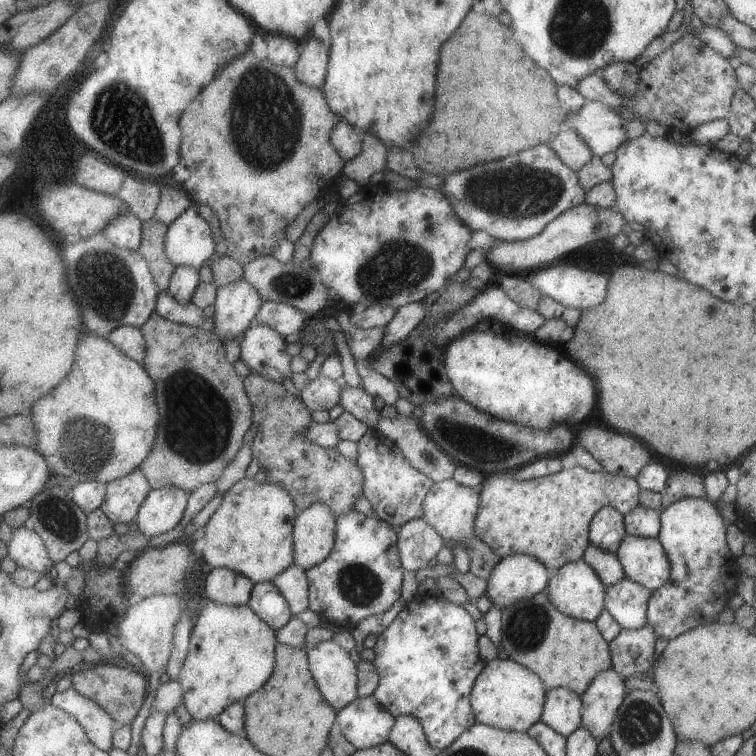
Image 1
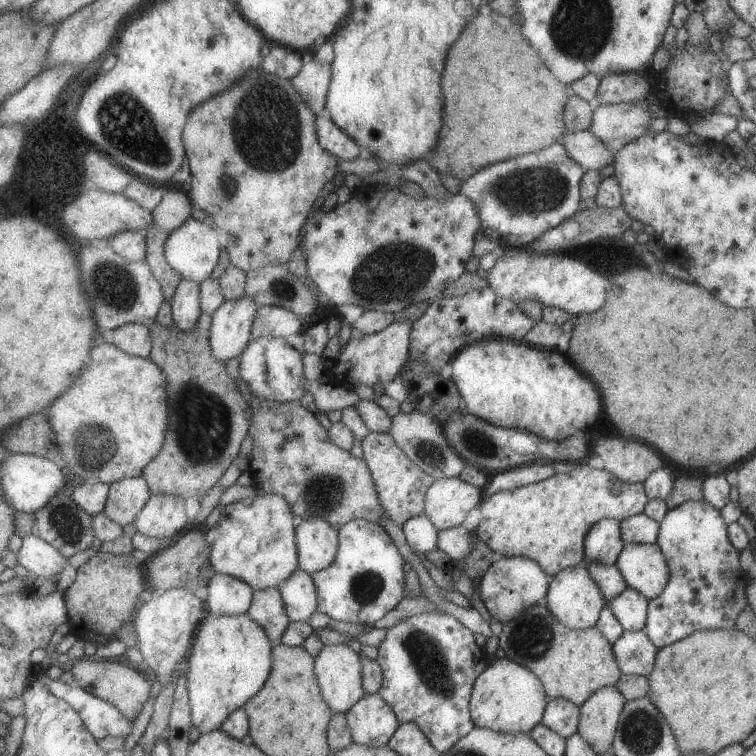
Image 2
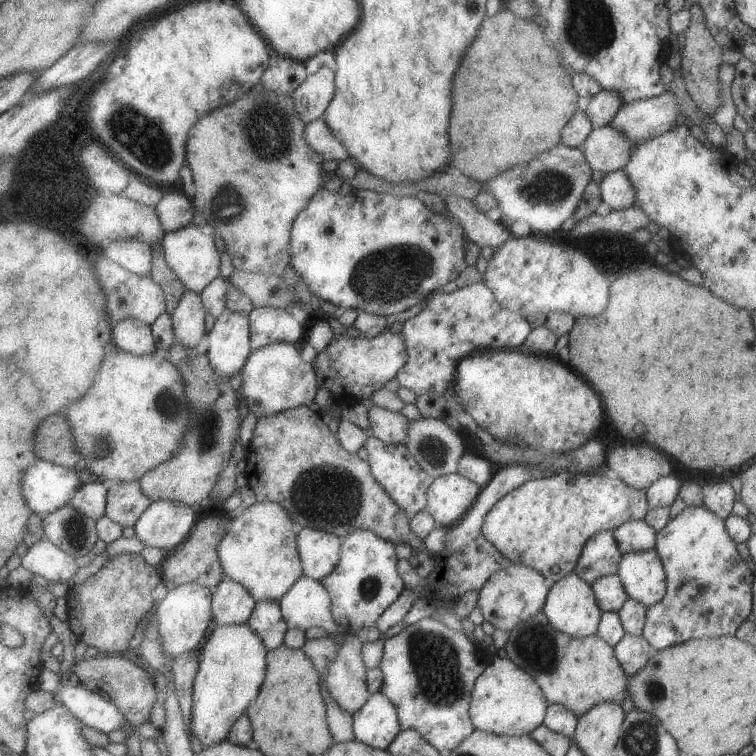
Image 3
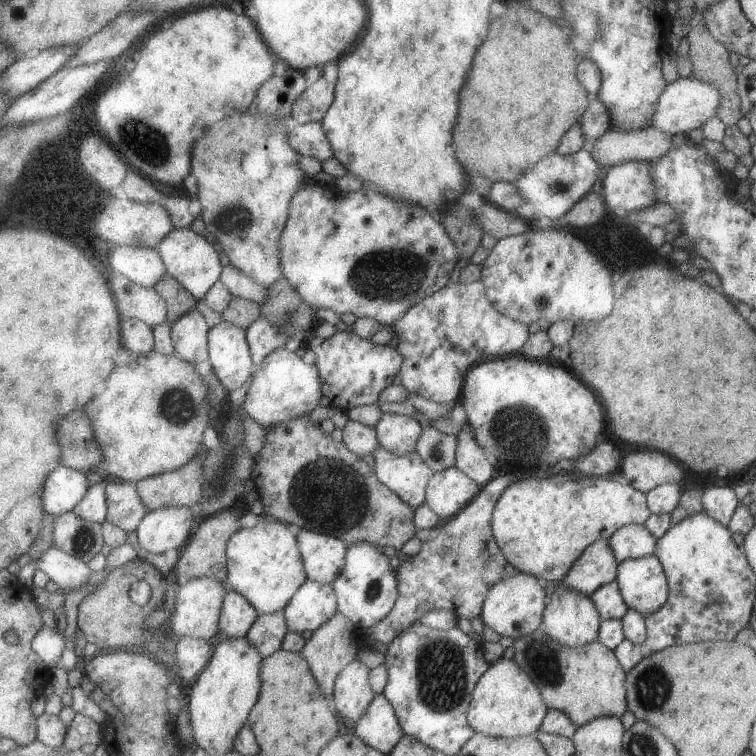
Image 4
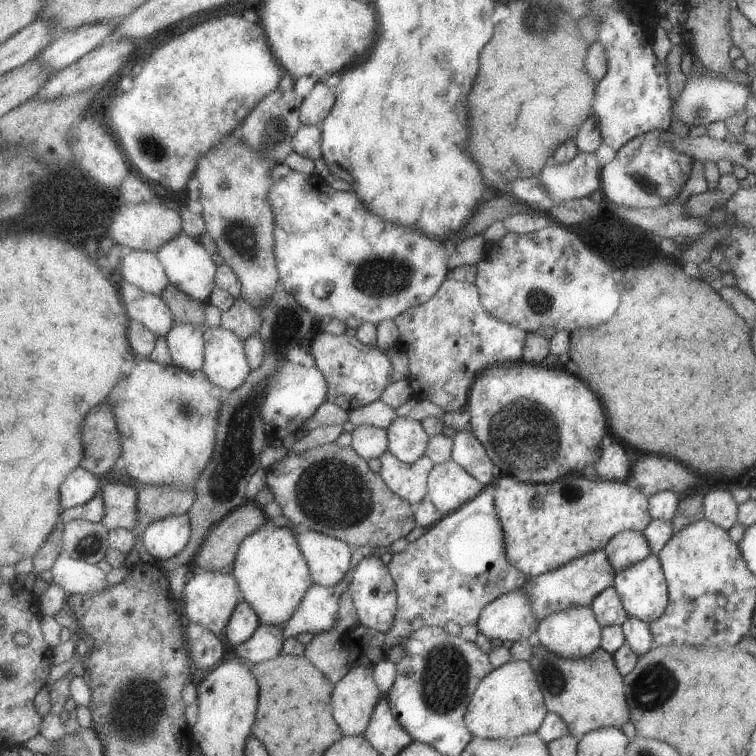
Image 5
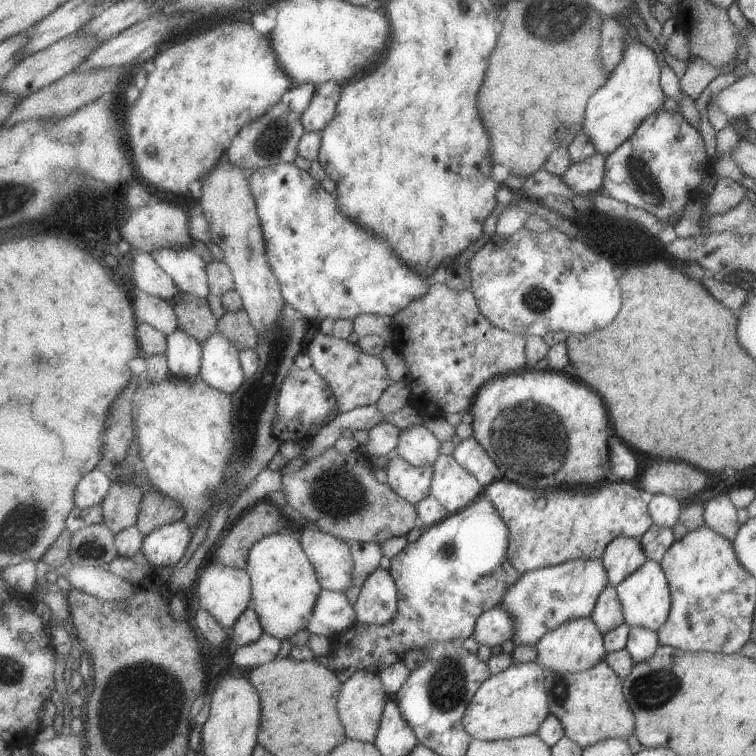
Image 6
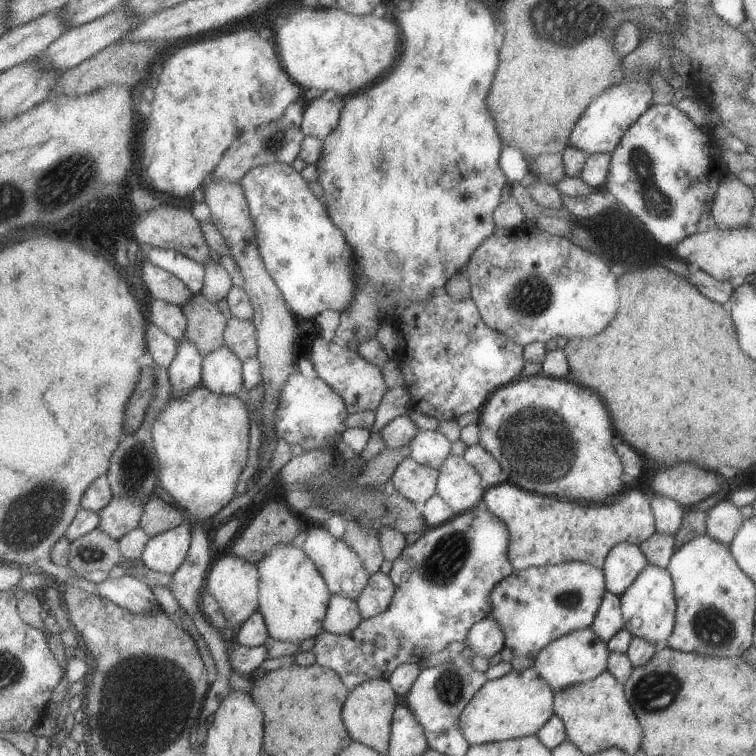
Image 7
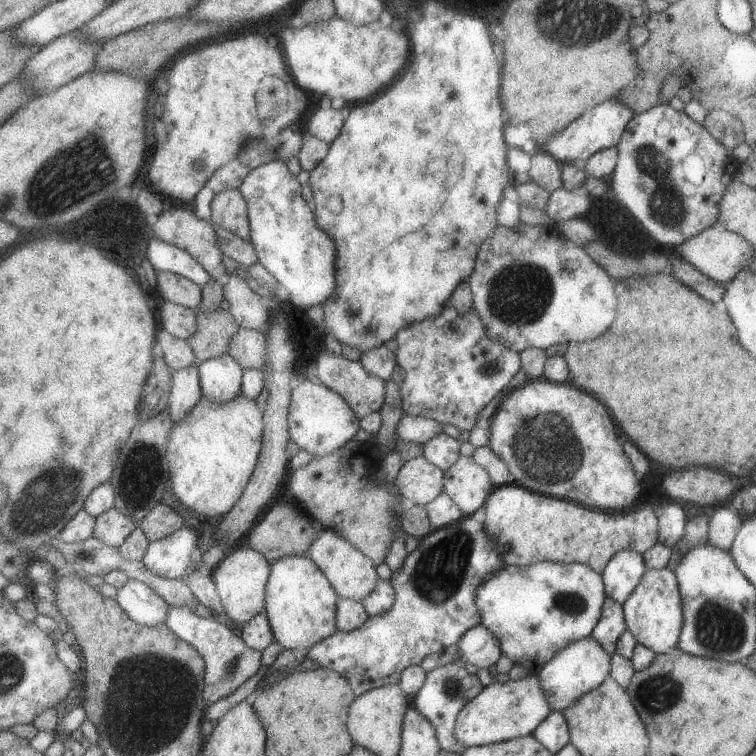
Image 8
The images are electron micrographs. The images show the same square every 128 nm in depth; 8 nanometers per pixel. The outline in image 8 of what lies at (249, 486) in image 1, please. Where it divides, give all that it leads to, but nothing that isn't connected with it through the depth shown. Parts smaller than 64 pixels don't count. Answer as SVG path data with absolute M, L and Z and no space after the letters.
M286 556L273 563L271 578L266 590L265 613L269 617L275 638L284 649L299 650L299 648L305 648L309 651L310 648L339 631L338 604L340 599L340 594L335 590L326 573L311 557Z

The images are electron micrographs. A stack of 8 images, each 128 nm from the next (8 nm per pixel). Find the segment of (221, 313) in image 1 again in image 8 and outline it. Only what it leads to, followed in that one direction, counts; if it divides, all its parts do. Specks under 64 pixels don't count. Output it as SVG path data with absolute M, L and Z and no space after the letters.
M230 354L199 363L203 394L215 402L229 402L242 395L244 368Z

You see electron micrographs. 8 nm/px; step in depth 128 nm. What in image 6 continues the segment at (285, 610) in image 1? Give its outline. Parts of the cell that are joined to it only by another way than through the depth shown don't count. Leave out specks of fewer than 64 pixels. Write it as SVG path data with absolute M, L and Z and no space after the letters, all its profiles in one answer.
M265 632L257 642L238 647L233 661L241 669L254 669L275 660L281 648L283 648L281 639Z

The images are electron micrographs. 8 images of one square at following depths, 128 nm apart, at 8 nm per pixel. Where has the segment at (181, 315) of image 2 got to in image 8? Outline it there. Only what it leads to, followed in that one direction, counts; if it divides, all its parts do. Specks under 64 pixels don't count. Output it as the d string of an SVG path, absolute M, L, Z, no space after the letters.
M199 364L173 372L173 388L169 397L171 418L176 425L181 422L203 398Z

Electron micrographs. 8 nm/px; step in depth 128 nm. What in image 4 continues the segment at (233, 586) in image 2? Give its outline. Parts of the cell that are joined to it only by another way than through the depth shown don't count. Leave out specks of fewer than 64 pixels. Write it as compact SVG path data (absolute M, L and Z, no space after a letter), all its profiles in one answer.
M229 587L223 602L220 629L229 639L245 638L259 618L258 610L236 590Z

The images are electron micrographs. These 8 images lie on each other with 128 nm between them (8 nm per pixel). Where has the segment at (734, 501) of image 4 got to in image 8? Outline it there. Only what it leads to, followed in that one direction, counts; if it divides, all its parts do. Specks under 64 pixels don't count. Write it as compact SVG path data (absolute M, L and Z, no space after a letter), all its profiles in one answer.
M719 504L707 513L708 543L719 550L729 552L735 533L742 523L738 511Z

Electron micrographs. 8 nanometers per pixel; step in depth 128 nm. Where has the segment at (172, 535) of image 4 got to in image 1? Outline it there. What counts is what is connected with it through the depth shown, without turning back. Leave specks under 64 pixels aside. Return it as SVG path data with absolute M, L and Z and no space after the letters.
M176 486L151 490L136 518L145 538L173 530L183 520L189 499L190 494Z

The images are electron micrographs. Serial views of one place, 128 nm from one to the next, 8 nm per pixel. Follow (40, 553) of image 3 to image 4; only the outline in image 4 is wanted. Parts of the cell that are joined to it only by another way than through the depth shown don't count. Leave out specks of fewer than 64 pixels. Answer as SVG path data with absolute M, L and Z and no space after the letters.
M56 546L47 550L39 560L32 560L22 567L19 582L29 585L35 570L43 571L57 585L58 590L66 592L81 588L94 573L84 560Z

